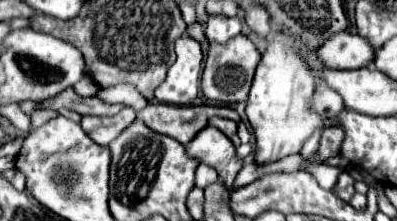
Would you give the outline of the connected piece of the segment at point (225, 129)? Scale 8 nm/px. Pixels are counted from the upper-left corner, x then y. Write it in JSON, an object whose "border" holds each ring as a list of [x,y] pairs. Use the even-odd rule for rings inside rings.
{"border":[[[212,117],[210,125],[216,127],[216,129],[220,129],[236,147],[240,145],[240,139],[238,139],[238,135],[236,135],[236,121],[232,121],[232,119],[222,119],[222,117]]]}

